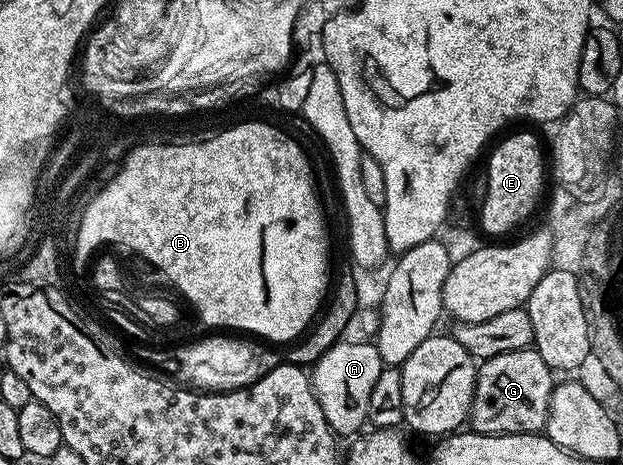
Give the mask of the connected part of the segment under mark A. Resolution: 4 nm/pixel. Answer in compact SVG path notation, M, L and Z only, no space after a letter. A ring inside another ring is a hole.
M344 339L334 344L310 369L311 389L325 414L336 437L354 437L364 431L369 414L369 397L381 370L385 367L381 354L374 342L360 342L358 339ZM363 343L363 344L358 344ZM355 432L355 433L354 433Z

